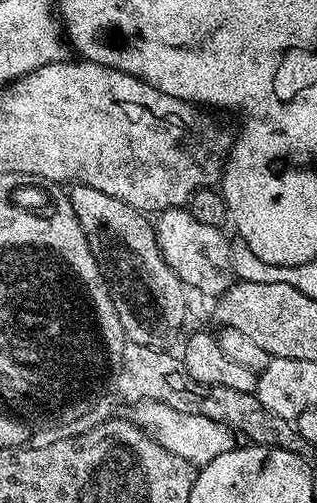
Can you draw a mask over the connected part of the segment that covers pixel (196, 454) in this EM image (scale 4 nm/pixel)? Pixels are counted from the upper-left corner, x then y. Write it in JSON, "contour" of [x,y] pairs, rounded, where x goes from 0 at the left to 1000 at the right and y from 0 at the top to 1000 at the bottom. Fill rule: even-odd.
{"contour":[[[435,799],[407,817],[410,837],[445,849],[483,875],[495,875],[514,891],[533,891],[533,899],[552,907],[596,915],[618,930],[659,922],[659,915],[685,915],[685,907],[741,893],[748,885],[748,863],[726,849],[650,827],[565,819],[527,801]]]}

